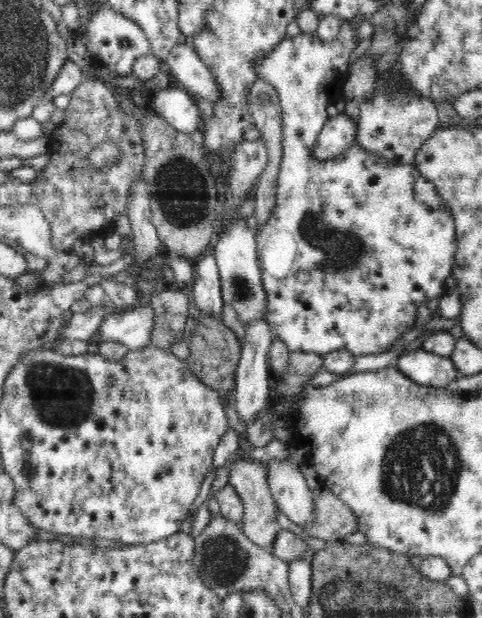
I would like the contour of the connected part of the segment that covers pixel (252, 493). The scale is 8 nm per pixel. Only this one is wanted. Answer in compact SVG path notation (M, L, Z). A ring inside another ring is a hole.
M238 460L231 465L228 483L238 492L244 506L243 527L241 528L243 534L258 547L270 550L281 528L276 520L276 505L268 485L267 470L266 463Z

